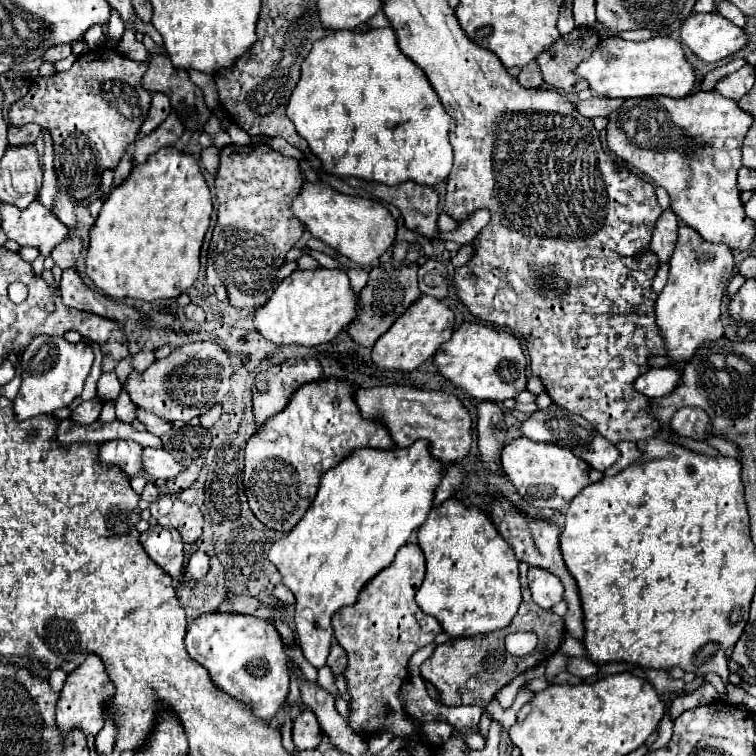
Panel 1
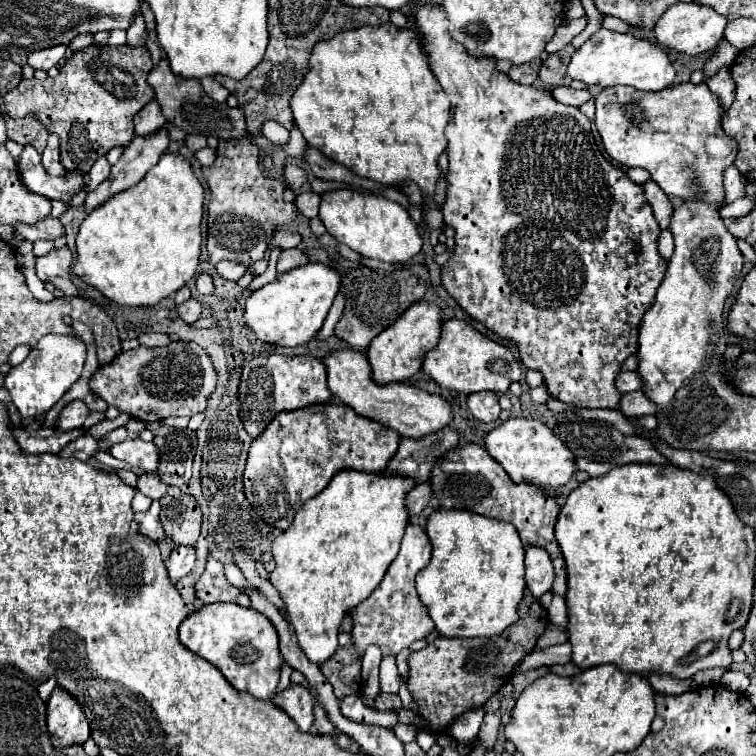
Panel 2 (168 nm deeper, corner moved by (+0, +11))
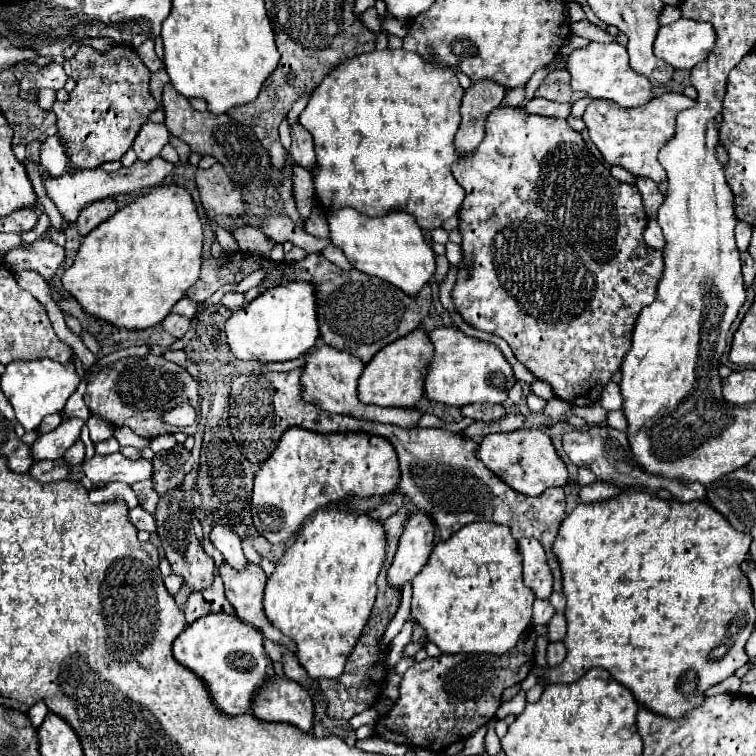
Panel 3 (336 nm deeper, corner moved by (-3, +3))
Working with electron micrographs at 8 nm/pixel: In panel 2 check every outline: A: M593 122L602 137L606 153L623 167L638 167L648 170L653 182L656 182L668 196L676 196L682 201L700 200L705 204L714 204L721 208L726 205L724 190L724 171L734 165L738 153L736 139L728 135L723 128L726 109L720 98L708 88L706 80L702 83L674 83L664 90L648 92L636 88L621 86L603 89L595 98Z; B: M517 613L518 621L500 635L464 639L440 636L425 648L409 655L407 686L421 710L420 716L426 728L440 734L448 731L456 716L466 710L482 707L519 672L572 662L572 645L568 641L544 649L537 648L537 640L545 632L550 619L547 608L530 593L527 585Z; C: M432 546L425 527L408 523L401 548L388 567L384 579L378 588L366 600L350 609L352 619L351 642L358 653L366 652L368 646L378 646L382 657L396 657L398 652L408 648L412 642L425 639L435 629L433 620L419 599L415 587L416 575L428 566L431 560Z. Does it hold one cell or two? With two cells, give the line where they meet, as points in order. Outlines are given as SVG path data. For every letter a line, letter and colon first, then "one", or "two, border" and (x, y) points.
A: one
B: two, border (536, 647), (514, 667), (513, 674)
C: one

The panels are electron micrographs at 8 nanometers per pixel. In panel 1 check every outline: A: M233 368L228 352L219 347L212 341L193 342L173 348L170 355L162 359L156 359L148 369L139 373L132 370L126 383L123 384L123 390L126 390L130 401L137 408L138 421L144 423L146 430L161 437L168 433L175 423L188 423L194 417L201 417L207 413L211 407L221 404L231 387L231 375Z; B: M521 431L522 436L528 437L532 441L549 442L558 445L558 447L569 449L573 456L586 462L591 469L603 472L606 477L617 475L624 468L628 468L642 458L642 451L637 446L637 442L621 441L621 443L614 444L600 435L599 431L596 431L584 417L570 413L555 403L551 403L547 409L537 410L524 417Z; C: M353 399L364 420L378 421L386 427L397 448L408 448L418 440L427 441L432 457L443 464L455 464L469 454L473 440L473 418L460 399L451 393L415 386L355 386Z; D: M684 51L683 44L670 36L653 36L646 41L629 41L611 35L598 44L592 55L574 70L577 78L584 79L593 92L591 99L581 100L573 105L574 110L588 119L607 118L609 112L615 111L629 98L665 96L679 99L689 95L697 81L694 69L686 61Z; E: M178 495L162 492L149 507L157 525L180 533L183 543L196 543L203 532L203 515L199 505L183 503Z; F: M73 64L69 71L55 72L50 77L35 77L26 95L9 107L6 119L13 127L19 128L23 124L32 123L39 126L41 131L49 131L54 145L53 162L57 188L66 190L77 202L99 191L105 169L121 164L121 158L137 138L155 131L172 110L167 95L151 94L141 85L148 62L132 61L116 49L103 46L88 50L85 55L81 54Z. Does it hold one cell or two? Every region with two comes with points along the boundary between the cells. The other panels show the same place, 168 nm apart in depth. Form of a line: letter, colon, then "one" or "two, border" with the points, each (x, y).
A: two, border (137, 408), (142, 408), (173, 423)
B: two, border (617, 444), (620, 455), (603, 472)
C: one
D: two, border (593, 95), (609, 98), (625, 99)
E: one
F: two, border (152, 94), (149, 109), (139, 127), (140, 134)

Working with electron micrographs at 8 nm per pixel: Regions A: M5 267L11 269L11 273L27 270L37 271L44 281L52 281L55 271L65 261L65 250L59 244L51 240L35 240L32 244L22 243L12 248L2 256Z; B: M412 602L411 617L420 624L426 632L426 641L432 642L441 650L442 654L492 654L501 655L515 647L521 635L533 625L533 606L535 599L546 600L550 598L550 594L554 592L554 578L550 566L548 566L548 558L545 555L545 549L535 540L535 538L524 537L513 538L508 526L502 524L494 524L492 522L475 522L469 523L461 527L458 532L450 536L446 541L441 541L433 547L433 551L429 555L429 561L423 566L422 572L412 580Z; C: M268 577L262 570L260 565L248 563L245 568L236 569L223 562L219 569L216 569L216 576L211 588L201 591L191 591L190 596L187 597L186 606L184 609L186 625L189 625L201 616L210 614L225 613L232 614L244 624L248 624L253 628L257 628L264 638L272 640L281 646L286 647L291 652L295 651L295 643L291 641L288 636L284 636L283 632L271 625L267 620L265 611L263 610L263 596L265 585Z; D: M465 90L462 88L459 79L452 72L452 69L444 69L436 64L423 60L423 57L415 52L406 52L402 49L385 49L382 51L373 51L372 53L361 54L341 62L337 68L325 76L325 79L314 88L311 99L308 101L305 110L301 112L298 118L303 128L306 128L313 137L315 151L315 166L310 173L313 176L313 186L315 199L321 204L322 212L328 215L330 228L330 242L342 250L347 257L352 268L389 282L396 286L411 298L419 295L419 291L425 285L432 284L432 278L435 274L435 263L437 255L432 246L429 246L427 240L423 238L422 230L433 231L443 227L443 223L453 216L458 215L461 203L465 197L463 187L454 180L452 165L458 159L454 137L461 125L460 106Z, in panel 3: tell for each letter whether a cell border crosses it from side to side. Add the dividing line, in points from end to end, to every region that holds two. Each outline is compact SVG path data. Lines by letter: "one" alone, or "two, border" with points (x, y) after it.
A: one
B: two, border (517, 539), (516, 547), (519, 552), (522, 581), (536, 598)
C: two, border (216, 575), (223, 583), (224, 596), (233, 609), (234, 614)
D: two, border (328, 215), (345, 206), (370, 216), (402, 210), (422, 229)

